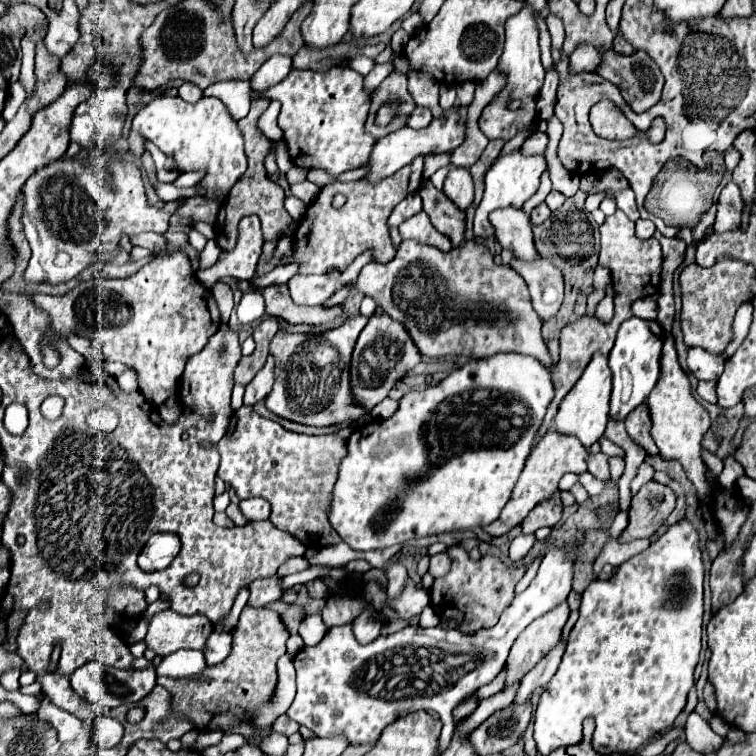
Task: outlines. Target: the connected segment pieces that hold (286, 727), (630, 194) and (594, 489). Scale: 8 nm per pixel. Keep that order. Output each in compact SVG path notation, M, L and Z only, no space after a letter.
M281 715L281 717L277 717L275 719L275 723L273 723L273 731L277 731L277 733L283 733L283 735L293 735L293 733L297 733L299 731L299 723L295 723L293 719L289 719L287 715Z
M632 189L612 191L612 193L615 197L617 207L621 209L631 221L637 221L640 218L640 214L637 209L635 195Z
M581 473L581 475L579 475L579 481L581 481L581 485L587 489L587 493L589 493L591 497L603 493L605 489L609 489L609 487L613 487L613 485L617 483L617 481L613 481L613 479L607 479L607 481L595 479L591 473Z

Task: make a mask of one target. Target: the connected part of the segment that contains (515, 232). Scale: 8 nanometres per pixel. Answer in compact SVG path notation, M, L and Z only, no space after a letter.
M501 209L493 211L491 223L495 227L495 237L503 249L513 251L515 259L521 261L537 261L541 259L535 243L529 217L519 209Z

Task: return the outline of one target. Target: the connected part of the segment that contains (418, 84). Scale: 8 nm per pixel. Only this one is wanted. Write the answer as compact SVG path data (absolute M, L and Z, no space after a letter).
M415 71L409 75L409 91L413 91L413 99L417 105L425 105L431 109L433 117L441 119L443 109L439 107L439 83L431 75Z

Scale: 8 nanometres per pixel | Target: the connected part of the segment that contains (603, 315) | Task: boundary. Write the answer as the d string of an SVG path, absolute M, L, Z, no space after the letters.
M607 293L601 303L597 305L597 311L595 311L595 317L609 323L613 319L613 293Z

